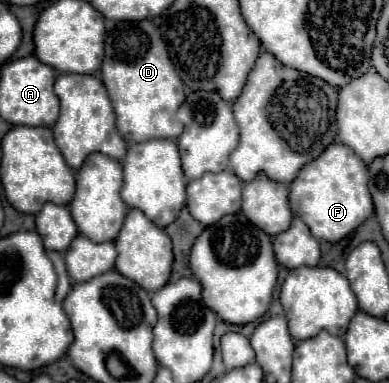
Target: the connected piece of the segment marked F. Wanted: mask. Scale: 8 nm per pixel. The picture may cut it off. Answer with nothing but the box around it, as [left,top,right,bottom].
[291,143,373,241]

